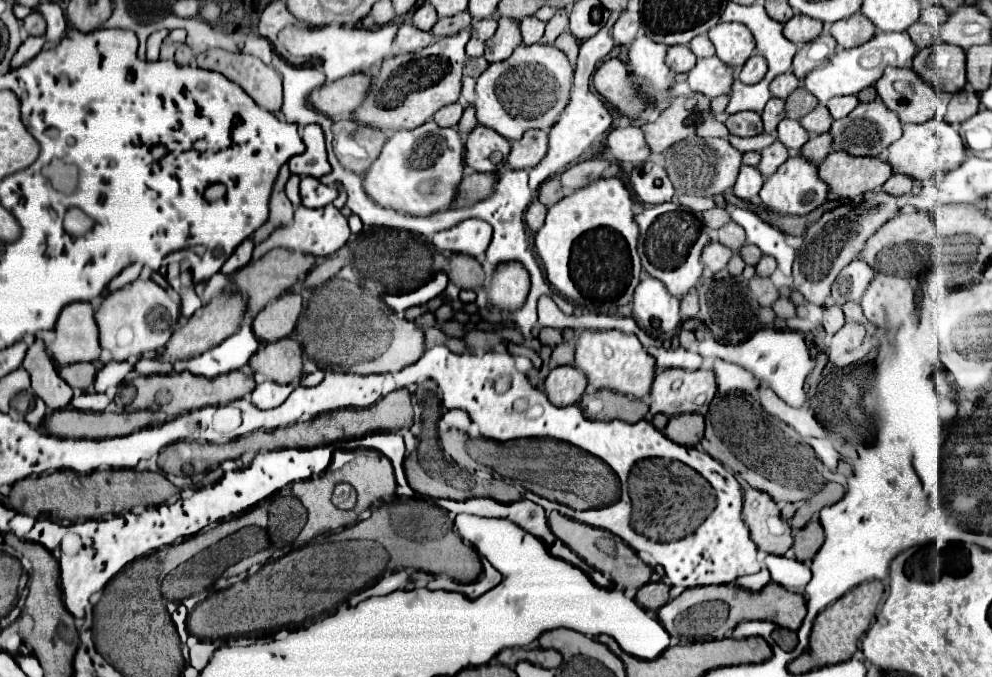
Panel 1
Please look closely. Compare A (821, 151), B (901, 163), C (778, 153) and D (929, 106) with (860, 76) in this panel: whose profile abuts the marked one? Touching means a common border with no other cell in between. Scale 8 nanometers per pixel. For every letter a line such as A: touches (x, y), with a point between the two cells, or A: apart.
A: apart
B: apart
C: apart
D: touches (890, 67)

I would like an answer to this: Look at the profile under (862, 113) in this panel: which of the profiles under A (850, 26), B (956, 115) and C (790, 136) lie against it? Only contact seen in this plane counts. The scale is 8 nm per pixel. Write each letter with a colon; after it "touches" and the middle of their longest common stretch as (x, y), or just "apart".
A: apart
B: apart
C: apart

